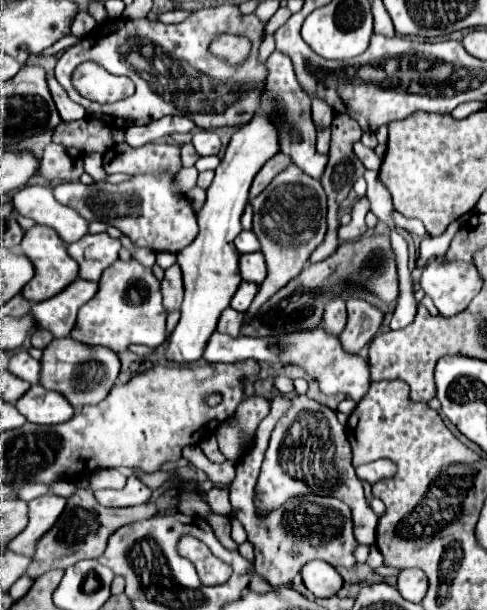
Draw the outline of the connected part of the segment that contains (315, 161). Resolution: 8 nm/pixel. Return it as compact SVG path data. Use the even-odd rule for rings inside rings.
M274 50L266 60L266 66L268 66L268 78L266 78L266 90L260 102L260 114L266 114L276 124L280 134L280 152L290 156L292 162L308 176L320 178L326 168L328 156L316 152L316 144L314 144L316 128L310 118L310 96L304 92L304 88L300 88L300 82L296 80L296 74L292 68L292 60L286 54Z

